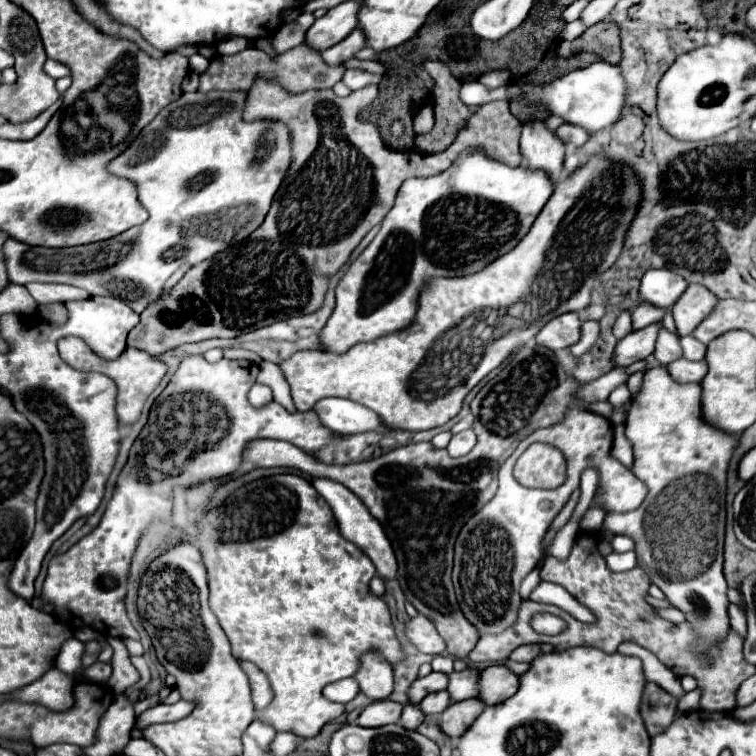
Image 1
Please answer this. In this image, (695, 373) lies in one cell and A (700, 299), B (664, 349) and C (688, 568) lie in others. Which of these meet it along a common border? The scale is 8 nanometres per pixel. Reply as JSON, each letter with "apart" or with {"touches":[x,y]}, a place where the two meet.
{"A":"apart","B":{"touches":[673,360]},"C":{"touches":[679,382]}}

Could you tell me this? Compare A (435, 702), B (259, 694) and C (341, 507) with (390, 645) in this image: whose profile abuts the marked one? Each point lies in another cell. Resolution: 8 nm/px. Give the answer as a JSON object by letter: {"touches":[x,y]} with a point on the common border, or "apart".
{"A":"apart","B":{"touches":[268,680]},"C":{"touches":[338,527]}}

